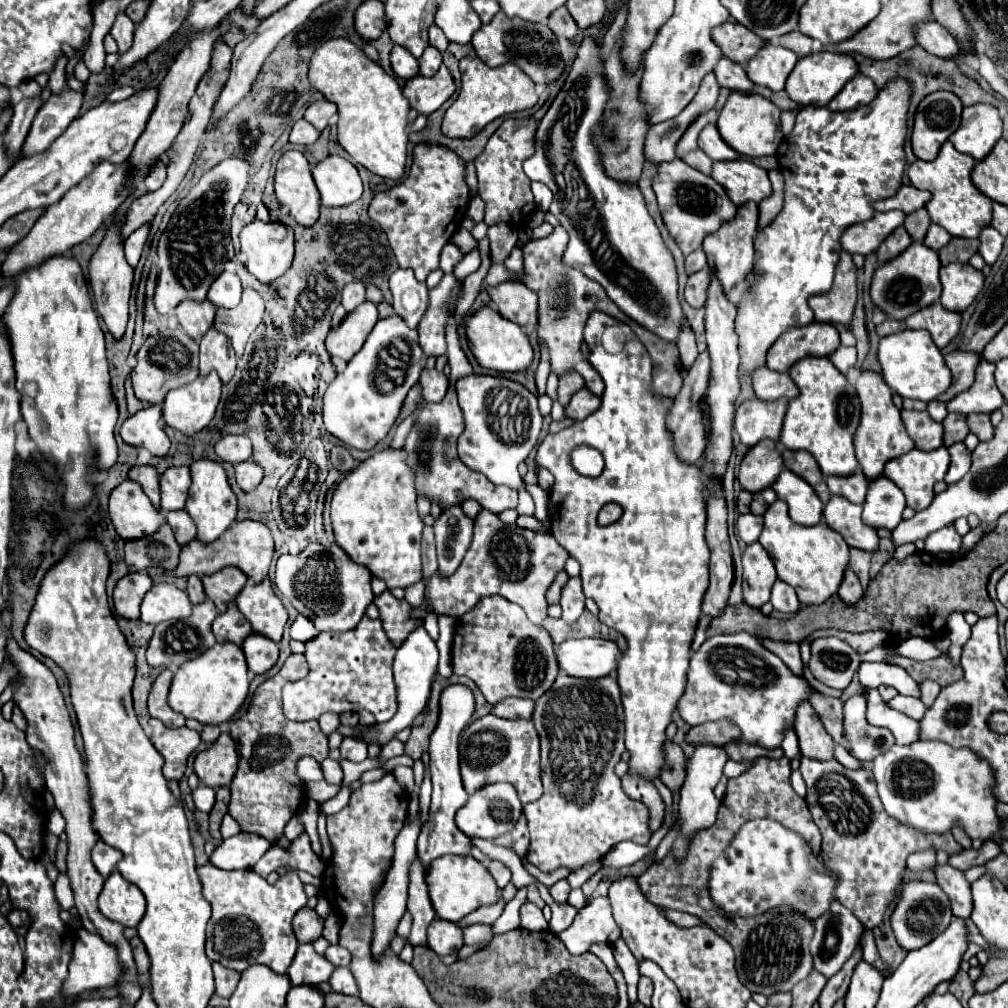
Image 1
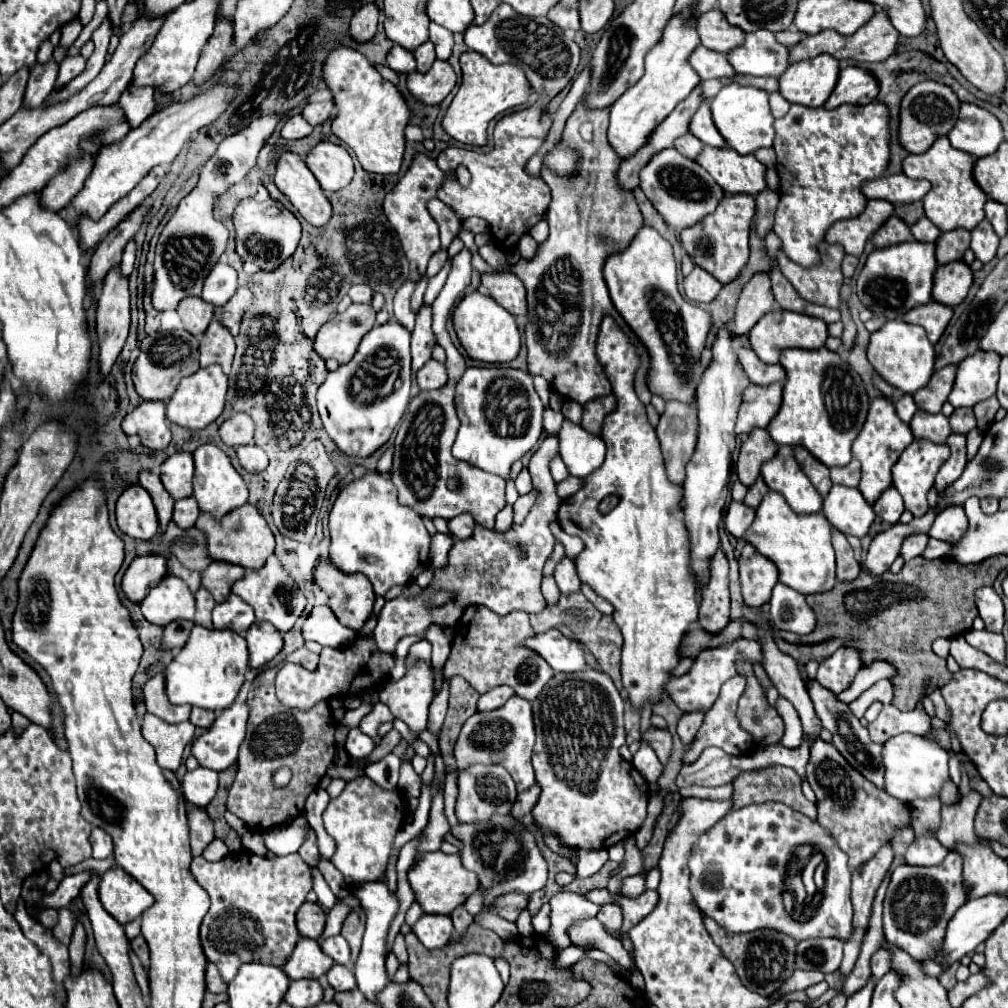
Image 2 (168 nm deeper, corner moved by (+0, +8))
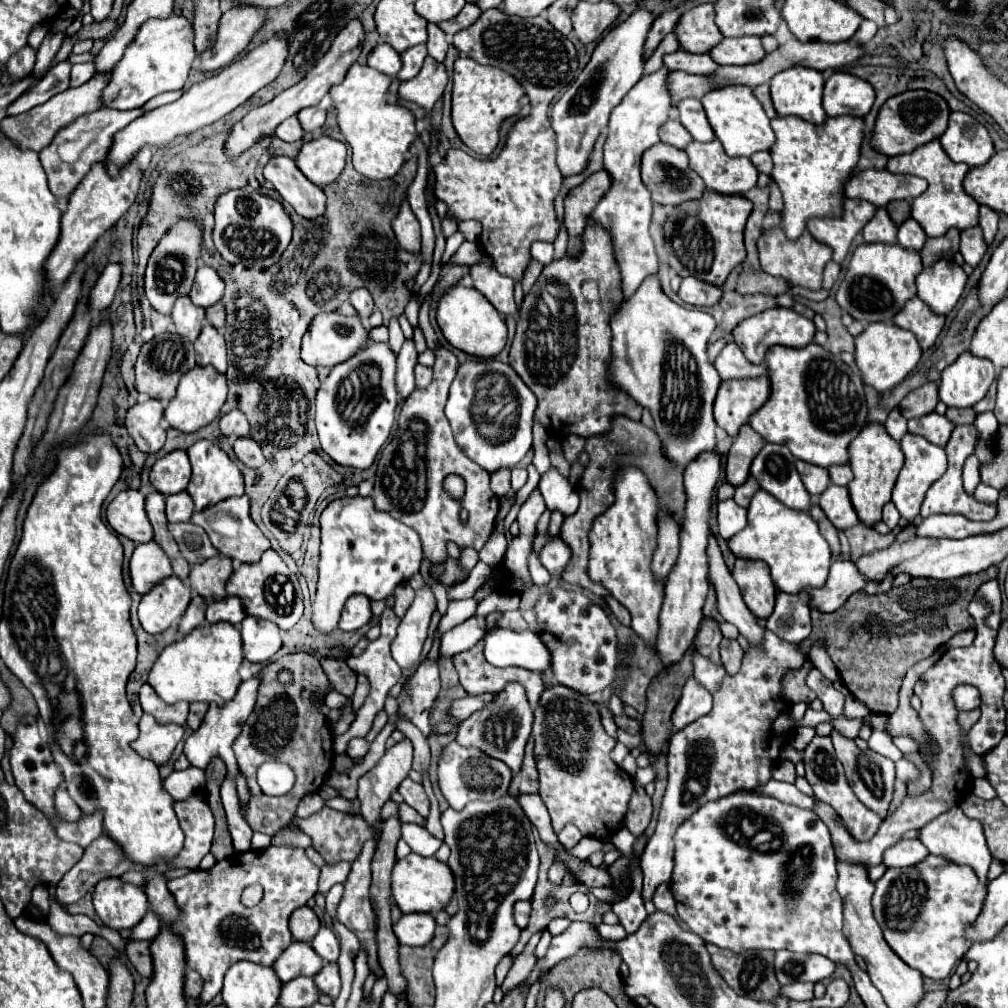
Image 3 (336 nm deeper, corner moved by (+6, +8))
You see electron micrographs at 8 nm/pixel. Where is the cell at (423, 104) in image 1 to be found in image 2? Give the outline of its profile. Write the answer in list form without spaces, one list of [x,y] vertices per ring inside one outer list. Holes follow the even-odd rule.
[[[435,59],[427,73],[409,73],[407,89],[425,105],[439,105],[455,87],[455,71],[447,61]]]

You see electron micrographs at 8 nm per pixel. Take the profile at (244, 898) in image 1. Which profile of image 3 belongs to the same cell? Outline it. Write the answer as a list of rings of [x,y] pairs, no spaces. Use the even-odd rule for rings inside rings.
[[[293,847],[251,851],[251,861],[249,853],[237,853],[217,861],[211,869],[193,869],[187,875],[169,881],[169,891],[183,909],[173,931],[179,931],[185,937],[187,967],[195,969],[205,981],[199,997],[201,1003],[211,1001],[221,991],[223,975],[233,963],[249,959],[259,965],[273,965],[277,961],[293,941],[287,919],[297,907],[303,907],[315,895],[317,881],[319,867],[307,859],[303,849]],[[253,883],[259,883],[265,895],[259,905],[243,907],[241,893]]]

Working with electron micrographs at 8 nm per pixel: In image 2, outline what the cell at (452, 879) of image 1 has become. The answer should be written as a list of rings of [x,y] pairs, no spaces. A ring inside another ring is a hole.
[[[443,851],[415,855],[415,861],[413,861],[411,869],[407,871],[407,879],[409,879],[413,895],[415,895],[417,903],[421,905],[423,913],[449,915],[459,905],[463,905],[465,899],[473,891],[477,891],[477,877],[475,877],[475,873],[463,869],[463,865],[459,861],[459,855],[445,855]]]

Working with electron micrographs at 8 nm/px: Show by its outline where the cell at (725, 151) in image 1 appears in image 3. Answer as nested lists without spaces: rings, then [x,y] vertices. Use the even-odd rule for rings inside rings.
[[[685,99],[677,105],[677,109],[679,109],[679,121],[691,133],[693,139],[703,143],[715,139],[715,133],[705,117],[705,109],[699,99]]]

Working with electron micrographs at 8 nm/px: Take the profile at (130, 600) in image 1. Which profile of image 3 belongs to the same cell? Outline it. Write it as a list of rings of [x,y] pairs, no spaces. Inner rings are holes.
[[[149,541],[135,547],[129,563],[129,575],[133,589],[143,595],[159,581],[173,575],[173,571],[165,551],[161,551],[161,547],[155,541]]]

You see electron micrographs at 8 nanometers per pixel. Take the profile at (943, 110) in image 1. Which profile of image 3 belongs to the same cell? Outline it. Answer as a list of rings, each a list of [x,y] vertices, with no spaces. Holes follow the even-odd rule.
[[[905,91],[897,97],[891,97],[879,111],[877,115],[877,123],[875,123],[875,131],[873,131],[873,139],[871,145],[879,151],[885,153],[889,157],[893,155],[903,155],[903,153],[911,153],[915,151],[919,145],[925,145],[937,137],[941,137],[947,129],[947,121],[949,121],[949,105],[947,101],[937,95],[937,93],[929,93],[929,91]]]

